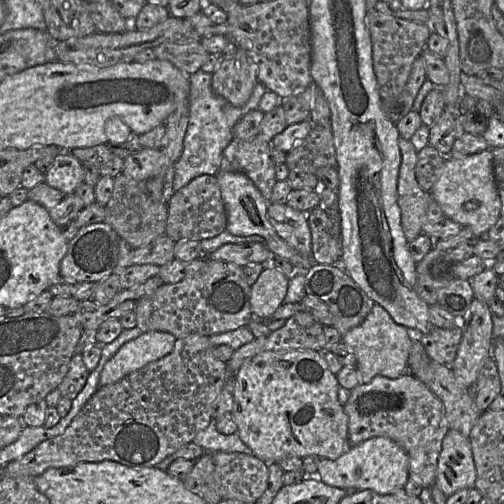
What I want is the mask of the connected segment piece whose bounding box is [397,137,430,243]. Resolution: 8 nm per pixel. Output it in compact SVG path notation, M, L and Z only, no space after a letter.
M399 138L401 164L397 184L397 202L401 212L401 225L409 242L422 233L428 205L428 192L417 182L415 167L418 152L410 140Z

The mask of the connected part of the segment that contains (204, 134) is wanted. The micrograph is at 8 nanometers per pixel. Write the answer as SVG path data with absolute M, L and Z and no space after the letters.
M201 69L189 75L189 119L183 141L183 152L174 165L174 192L198 176L216 176L218 174L223 151L234 138L233 127L248 112L258 108L262 95L267 91L267 88L258 82L248 101L241 107L235 107L225 98L214 94L211 88L211 80L212 74Z

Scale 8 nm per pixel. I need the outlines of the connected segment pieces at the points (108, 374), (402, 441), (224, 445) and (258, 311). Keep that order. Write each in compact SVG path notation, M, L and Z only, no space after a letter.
M149 331L123 344L104 365L99 376L99 387L113 384L126 375L169 354L176 337L162 331Z
M409 372L396 379L375 376L369 383L353 388L343 408L348 417L348 440L352 446L372 437L388 437L407 453L409 476L423 488L435 485L442 441L450 427L442 402L421 380Z
M214 419L195 436L192 443L201 446L208 453L239 452L253 455L252 450L241 440L237 432L231 435L220 433Z
M273 259L261 263L263 272L251 285L250 305L255 319L268 320L284 302L289 278L273 266Z

